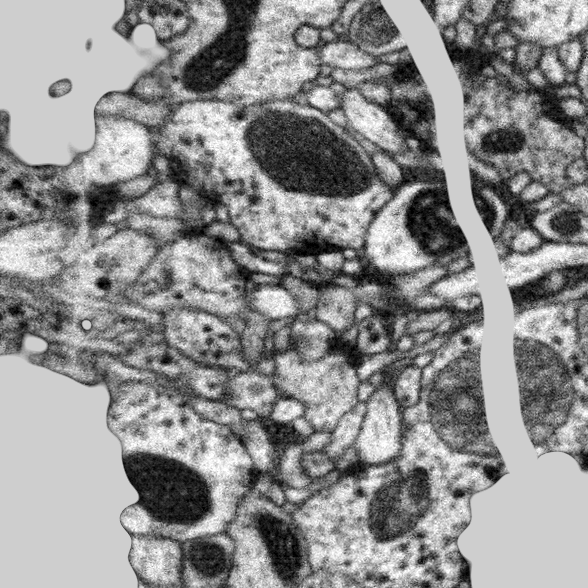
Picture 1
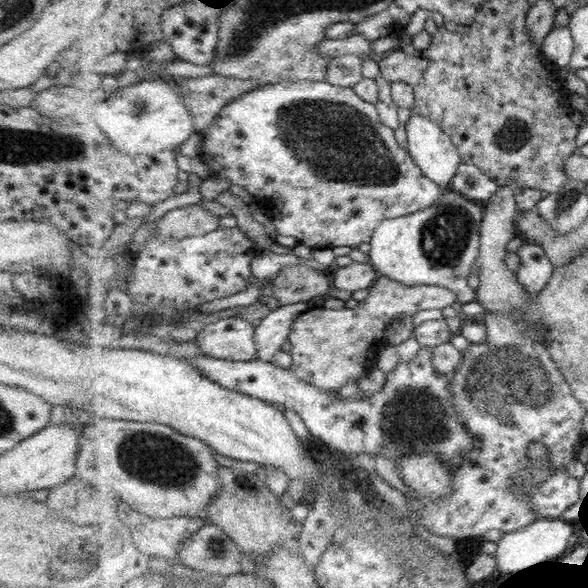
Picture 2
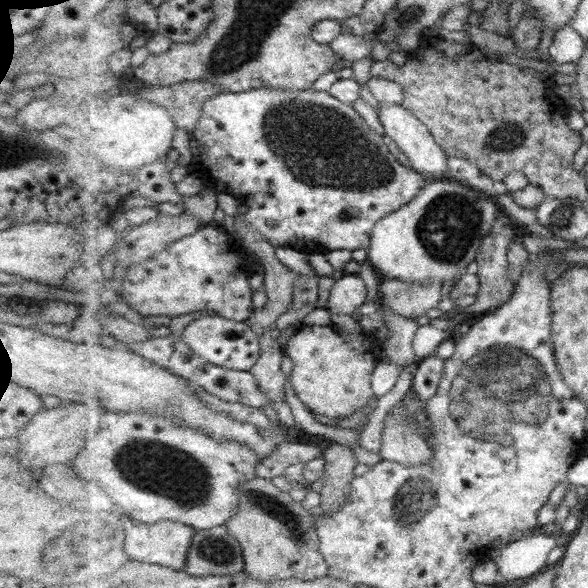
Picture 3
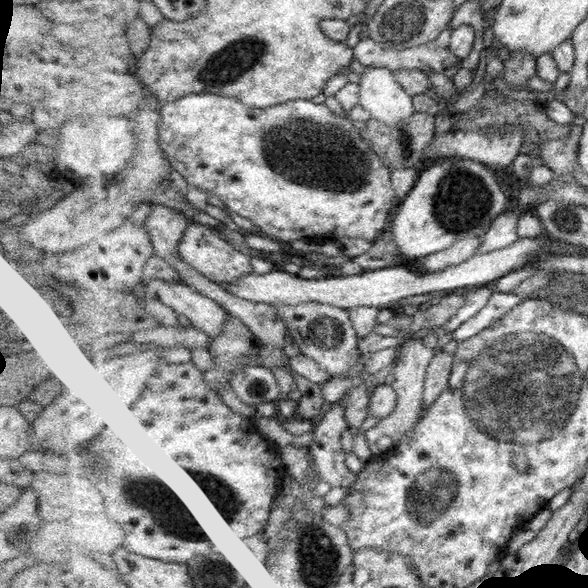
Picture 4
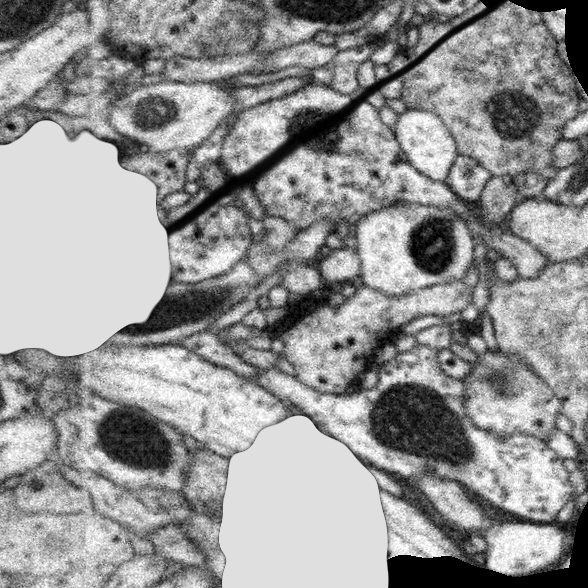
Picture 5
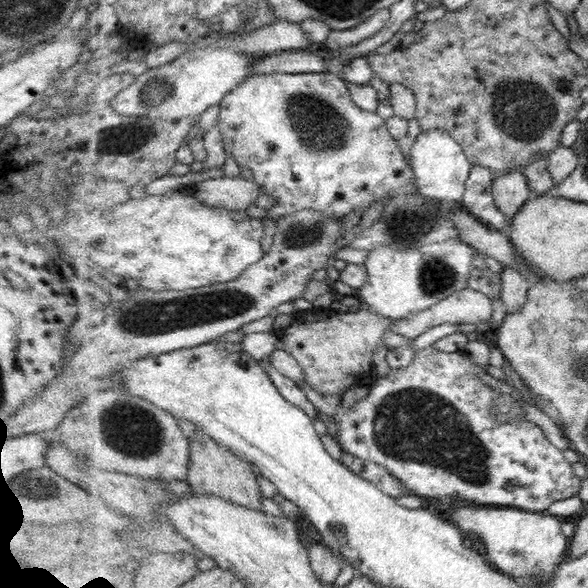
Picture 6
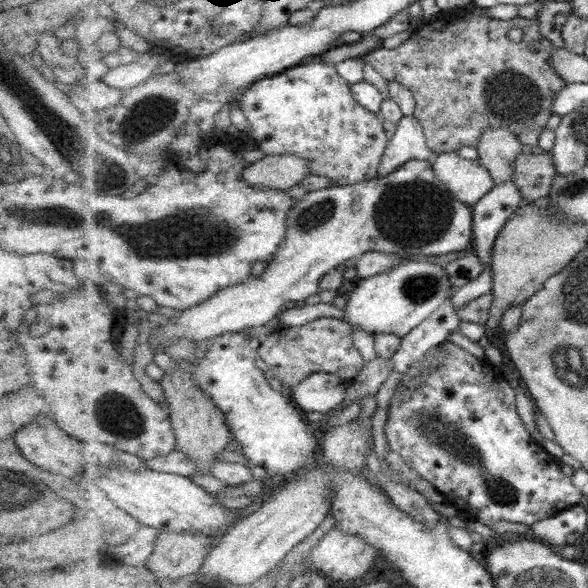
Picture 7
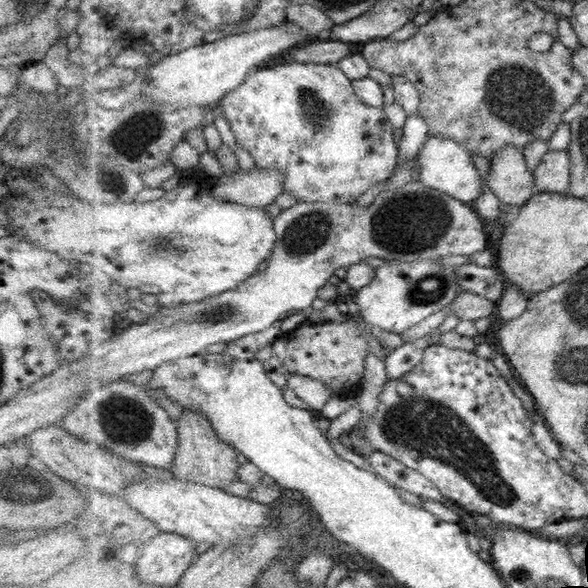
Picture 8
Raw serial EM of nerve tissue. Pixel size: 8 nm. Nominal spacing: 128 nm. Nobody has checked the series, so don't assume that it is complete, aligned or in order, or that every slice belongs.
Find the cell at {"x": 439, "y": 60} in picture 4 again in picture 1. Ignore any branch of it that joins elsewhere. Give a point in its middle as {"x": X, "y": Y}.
{"x": 341, "y": 55}

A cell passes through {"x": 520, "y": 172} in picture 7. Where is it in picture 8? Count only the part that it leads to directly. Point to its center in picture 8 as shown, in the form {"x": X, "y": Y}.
{"x": 554, "y": 176}

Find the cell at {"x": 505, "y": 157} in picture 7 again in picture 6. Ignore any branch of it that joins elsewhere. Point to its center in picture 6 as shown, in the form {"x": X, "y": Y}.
{"x": 512, "y": 192}

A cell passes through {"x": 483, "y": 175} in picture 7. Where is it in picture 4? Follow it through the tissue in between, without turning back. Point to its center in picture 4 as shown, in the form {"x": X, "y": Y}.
{"x": 380, "y": 93}

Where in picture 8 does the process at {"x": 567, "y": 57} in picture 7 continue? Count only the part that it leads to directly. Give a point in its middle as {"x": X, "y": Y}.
{"x": 587, "y": 60}

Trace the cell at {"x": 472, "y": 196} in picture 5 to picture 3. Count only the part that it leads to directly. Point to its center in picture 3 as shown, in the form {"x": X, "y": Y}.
{"x": 467, "y": 173}

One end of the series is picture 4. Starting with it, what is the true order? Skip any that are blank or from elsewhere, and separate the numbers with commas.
4, 1, 3, 2, 5, 6, 8, 7

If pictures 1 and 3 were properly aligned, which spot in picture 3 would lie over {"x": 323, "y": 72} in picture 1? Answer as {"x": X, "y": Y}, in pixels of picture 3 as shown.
{"x": 338, "y": 68}

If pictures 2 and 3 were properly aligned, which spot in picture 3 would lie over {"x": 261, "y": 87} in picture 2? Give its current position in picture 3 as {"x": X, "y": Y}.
{"x": 258, "y": 84}

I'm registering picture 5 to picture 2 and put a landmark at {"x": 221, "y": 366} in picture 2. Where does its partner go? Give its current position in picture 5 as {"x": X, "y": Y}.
{"x": 220, "y": 365}

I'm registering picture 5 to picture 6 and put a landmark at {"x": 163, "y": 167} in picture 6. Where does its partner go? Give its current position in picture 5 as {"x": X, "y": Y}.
{"x": 171, "y": 179}

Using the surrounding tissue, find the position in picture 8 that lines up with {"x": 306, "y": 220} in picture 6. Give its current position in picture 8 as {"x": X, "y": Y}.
{"x": 306, "y": 223}

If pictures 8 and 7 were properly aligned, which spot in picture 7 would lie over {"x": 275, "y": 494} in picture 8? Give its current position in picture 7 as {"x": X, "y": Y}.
{"x": 276, "y": 498}

